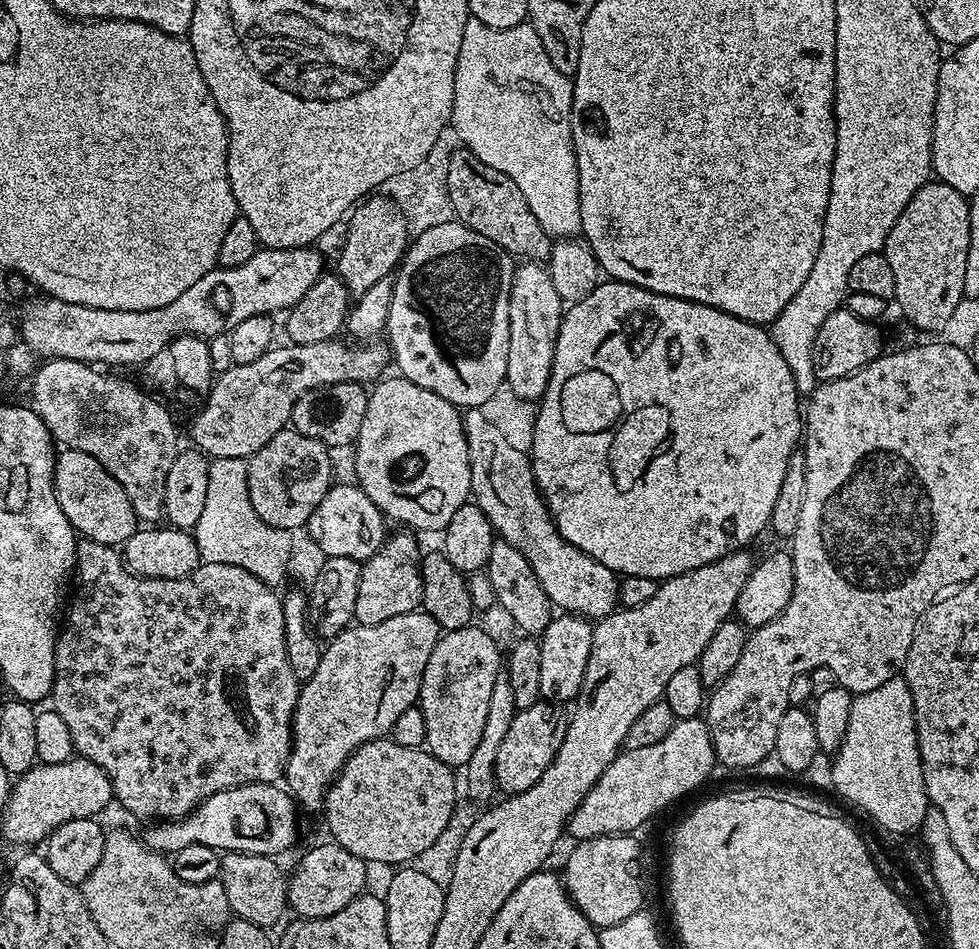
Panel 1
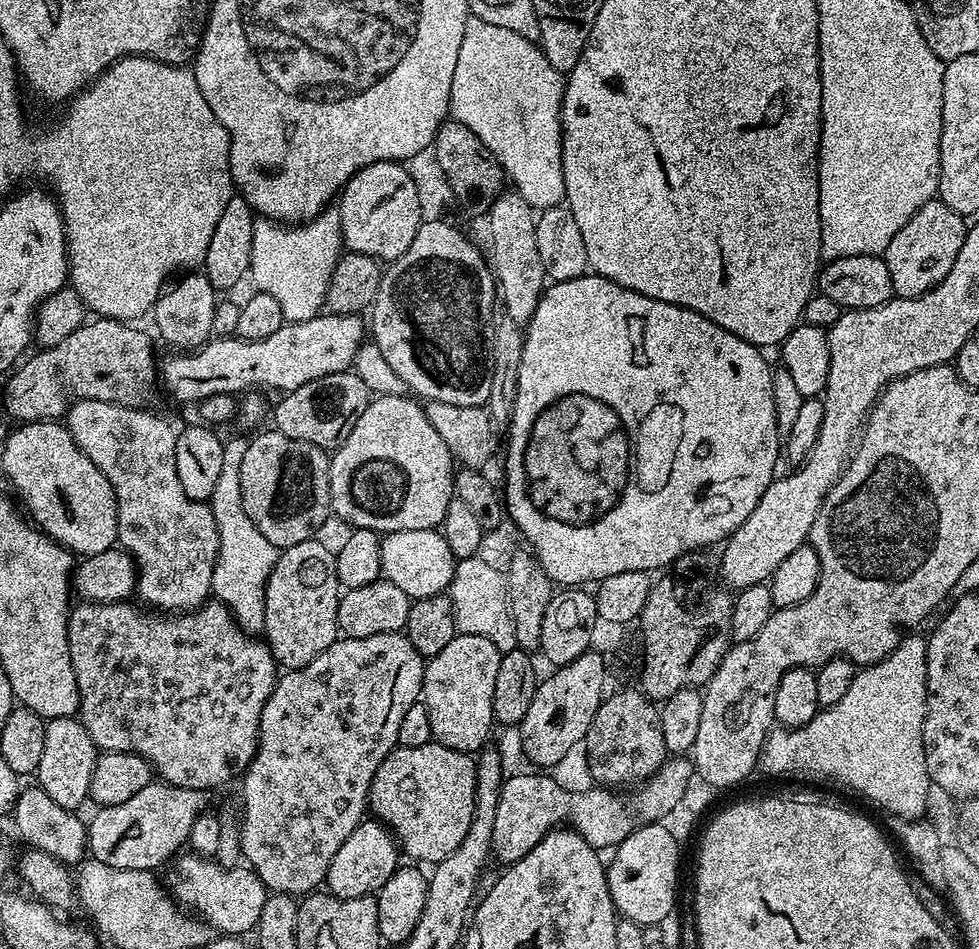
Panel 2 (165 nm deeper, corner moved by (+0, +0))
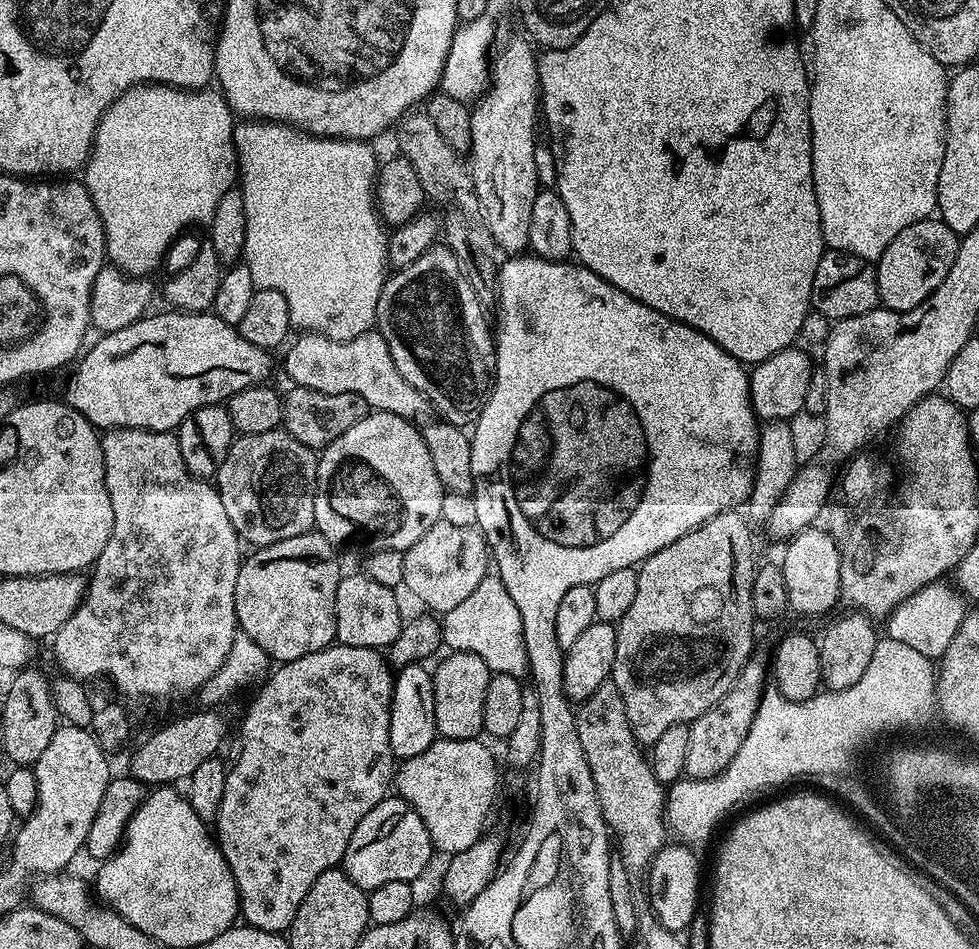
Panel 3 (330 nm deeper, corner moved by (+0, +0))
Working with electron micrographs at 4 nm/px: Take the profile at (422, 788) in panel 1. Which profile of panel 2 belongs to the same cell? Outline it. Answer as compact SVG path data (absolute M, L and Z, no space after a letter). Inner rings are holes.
M429 742L417 748L393 748L382 766L378 766L374 782L370 782L368 806L371 815L396 837L399 851L412 859L409 861L425 860L428 866L434 866L442 862L446 854L454 854L462 838L466 838L466 830L470 830L470 822L474 818L475 793L476 760L467 752Z

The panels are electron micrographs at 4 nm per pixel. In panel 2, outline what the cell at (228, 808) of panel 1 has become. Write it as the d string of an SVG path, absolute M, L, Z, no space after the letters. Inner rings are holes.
M153 782L118 806L97 807L92 821L86 824L87 855L120 871L152 872L159 864L167 865L187 845L194 818L209 807L204 796L203 788L175 788L173 784Z

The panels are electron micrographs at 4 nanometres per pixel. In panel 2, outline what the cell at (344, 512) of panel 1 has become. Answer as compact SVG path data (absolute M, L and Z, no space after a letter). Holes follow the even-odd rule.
M434 528L398 530L380 537L380 570L383 579L394 582L394 586L398 586L398 590L402 590L402 594L406 594L411 601L447 593L456 563L450 546L446 546L443 531Z

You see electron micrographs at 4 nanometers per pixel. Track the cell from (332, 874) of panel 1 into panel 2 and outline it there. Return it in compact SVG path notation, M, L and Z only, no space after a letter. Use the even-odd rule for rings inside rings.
M365 818L360 825L342 842L342 850L334 854L334 860L330 862L326 888L329 893L338 898L362 898L379 892L394 874L398 867L398 845L396 837L375 818Z

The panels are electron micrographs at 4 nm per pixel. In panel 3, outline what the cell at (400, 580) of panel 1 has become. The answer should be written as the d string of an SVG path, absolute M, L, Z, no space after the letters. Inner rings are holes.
M356 570L353 576L341 575L338 594L334 594L334 622L336 623L335 643L359 648L387 650L398 638L402 617L397 589L382 586L374 578Z

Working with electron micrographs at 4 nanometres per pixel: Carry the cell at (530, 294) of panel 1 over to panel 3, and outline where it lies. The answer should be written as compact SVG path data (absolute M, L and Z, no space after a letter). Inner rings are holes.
M523 35L520 36L508 36L495 45L490 56L490 83L484 95L475 101L471 109L473 134L470 171L473 184L476 187L478 202L484 212L486 226L493 235L495 247L500 250L505 248L505 253L508 254L520 254L528 248L530 213L534 210L536 193L542 188L538 170L534 170L534 150L538 143L535 132L536 120L538 124L540 86L540 79L536 73L538 56L535 51L532 53L533 45Z

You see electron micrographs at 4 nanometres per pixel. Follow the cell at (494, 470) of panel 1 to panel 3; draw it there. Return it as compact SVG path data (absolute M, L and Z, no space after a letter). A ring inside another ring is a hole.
M369 330L349 340L331 340L319 332L297 336L300 337L287 345L288 353L284 356L284 372L295 387L322 390L322 394L358 394L358 398L366 398L369 409L398 414L413 422L429 419L432 403L398 374L398 366L390 358L390 346L386 346L386 338L382 338L380 331Z

